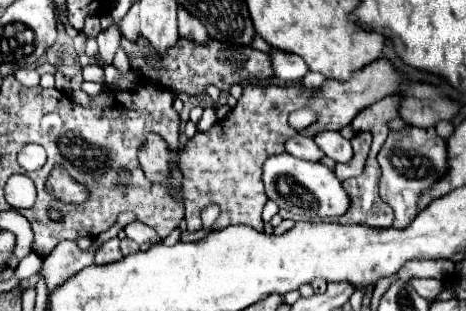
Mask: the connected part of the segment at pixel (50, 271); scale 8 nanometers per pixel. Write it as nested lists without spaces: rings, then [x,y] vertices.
[[[123,212],[123,214],[119,216],[119,222],[117,222],[111,230],[103,232],[101,236],[97,236],[97,238],[93,240],[93,244],[91,244],[89,250],[79,250],[79,246],[77,246],[75,242],[69,242],[69,240],[59,242],[59,244],[53,248],[53,252],[43,260],[43,266],[41,266],[41,272],[39,272],[41,278],[45,278],[47,294],[51,294],[51,290],[57,288],[59,284],[65,284],[65,278],[75,276],[75,272],[83,270],[83,266],[91,266],[97,248],[99,248],[101,244],[105,244],[109,238],[117,236],[117,232],[123,230],[123,226],[125,226],[127,222],[131,222],[131,220],[133,220],[133,214]]]

